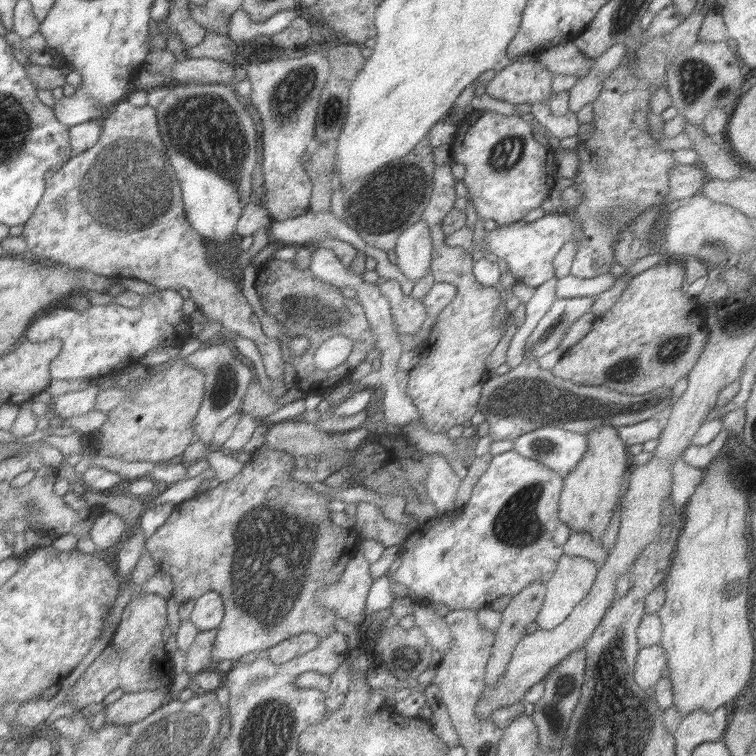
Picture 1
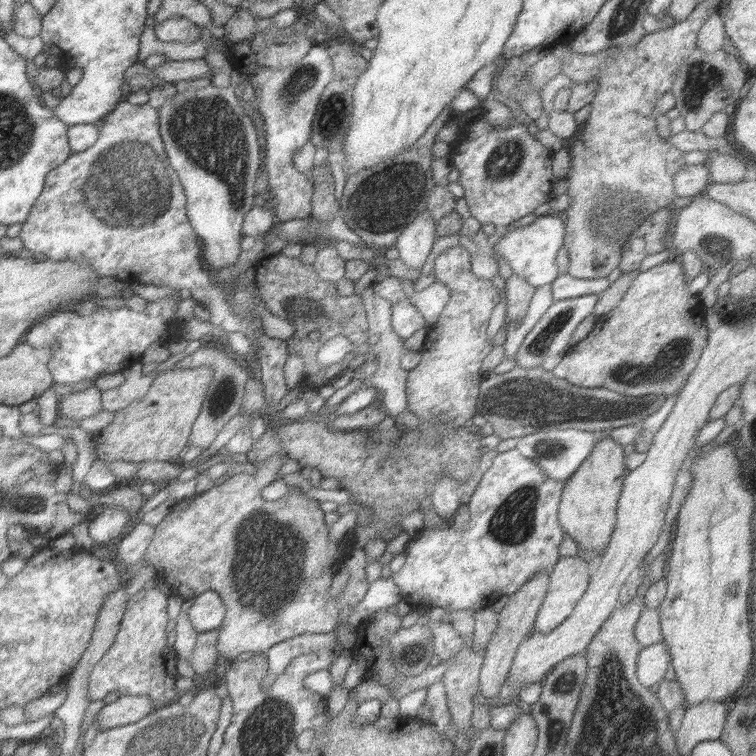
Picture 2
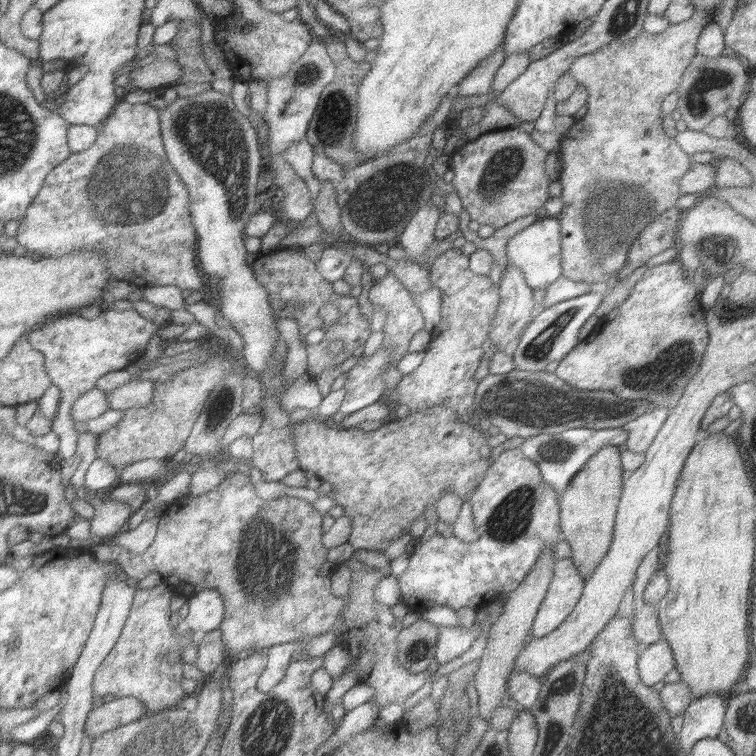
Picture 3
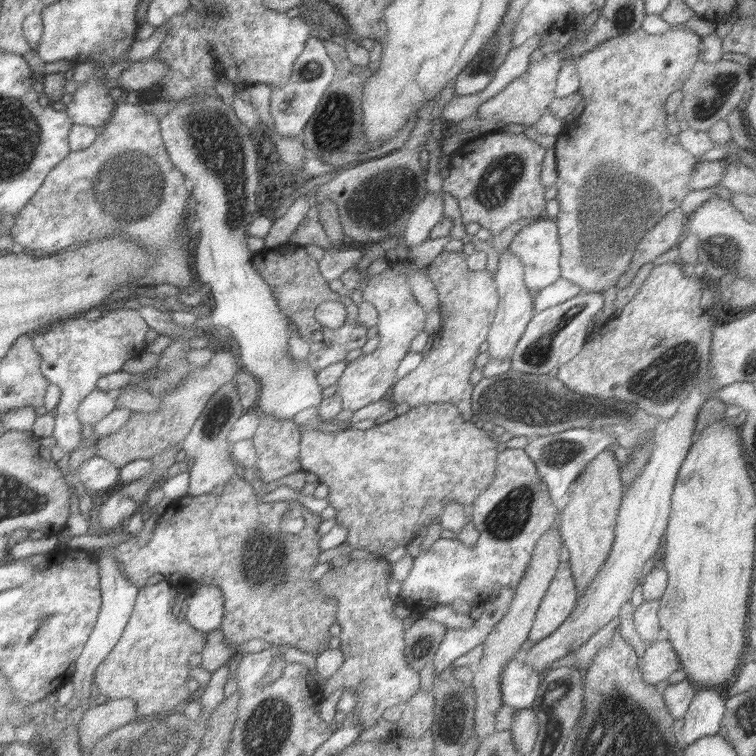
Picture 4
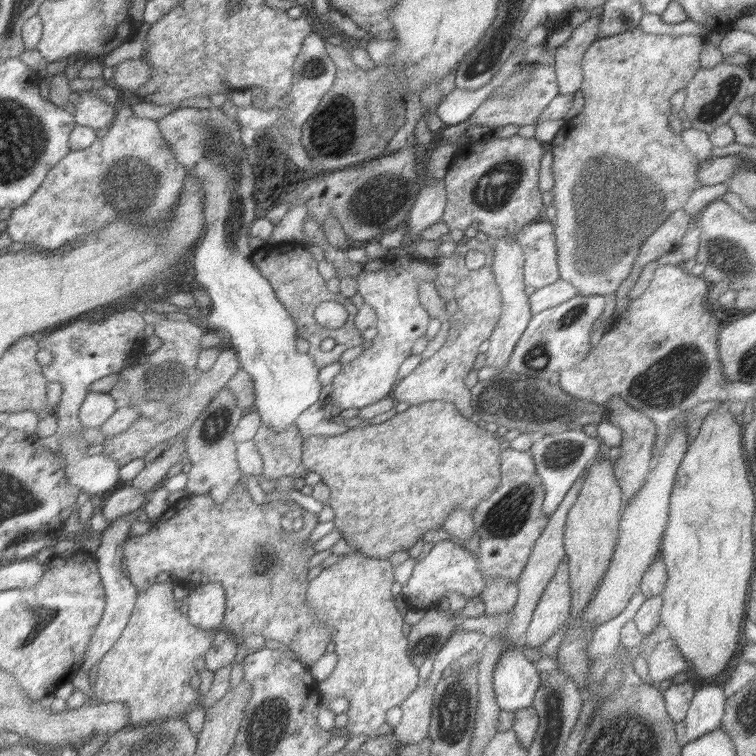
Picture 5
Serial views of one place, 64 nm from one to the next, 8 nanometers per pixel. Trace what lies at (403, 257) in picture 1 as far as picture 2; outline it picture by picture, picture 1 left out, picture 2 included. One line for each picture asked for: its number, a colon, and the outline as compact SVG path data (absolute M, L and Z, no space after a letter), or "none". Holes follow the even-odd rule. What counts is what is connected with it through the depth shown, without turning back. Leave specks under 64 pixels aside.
2: M425 212L423 218L417 218L417 222L409 226L409 230L405 230L405 234L399 238L397 242L397 250L401 256L399 260L407 266L407 270L421 272L437 240L439 236L435 222L431 214Z

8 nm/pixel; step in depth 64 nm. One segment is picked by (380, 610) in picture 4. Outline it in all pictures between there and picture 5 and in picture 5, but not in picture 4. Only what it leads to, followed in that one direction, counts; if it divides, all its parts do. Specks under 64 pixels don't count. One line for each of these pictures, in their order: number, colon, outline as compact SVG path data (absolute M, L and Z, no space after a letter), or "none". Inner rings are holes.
5: M365 554L361 556L343 556L341 562L337 562L331 568L325 568L309 588L309 604L313 610L329 622L329 628L333 630L333 642L335 652L339 654L339 666L335 672L319 684L323 704L329 704L337 698L347 698L351 702L349 714L349 726L347 732L351 736L377 736L379 728L387 722L389 724L389 712L393 708L403 708L405 700L411 698L411 694L417 694L417 688L421 686L421 668L413 664L413 658L409 654L409 634L403 632L405 618L397 610L397 596L393 594L393 586L397 584L397 568L393 568L391 560L377 560L369 558Z

